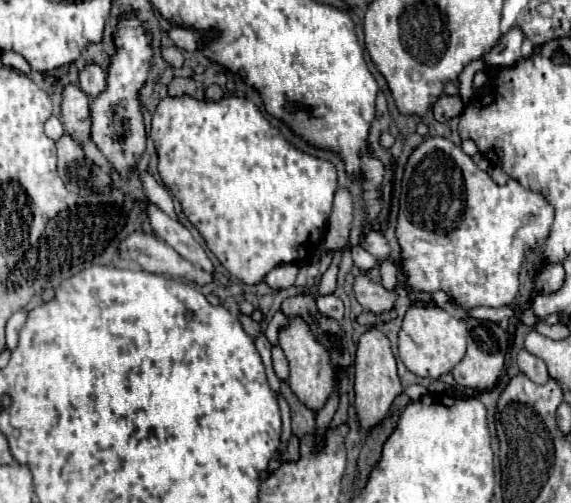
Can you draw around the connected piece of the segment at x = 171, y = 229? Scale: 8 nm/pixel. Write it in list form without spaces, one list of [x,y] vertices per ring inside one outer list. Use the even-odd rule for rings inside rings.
[[[156,205],[148,207],[148,217],[150,217],[150,225],[156,231],[156,235],[160,239],[164,239],[168,245],[172,245],[186,261],[202,267],[208,273],[214,271],[212,261],[208,259],[202,245],[190,235],[190,231],[180,221],[174,221]]]

